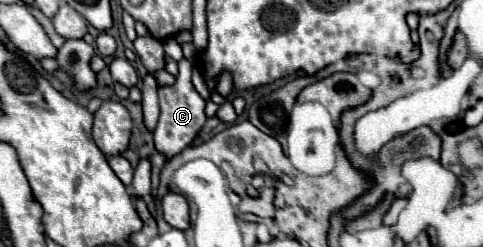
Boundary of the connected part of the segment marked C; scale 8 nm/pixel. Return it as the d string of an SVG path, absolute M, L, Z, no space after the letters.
M183 58L178 62L178 75L173 86L163 86L159 88L159 106L161 106L161 116L157 122L157 128L153 132L153 142L155 150L165 158L171 160L175 154L179 154L183 148L187 148L197 132L203 128L207 116L205 116L205 100L195 92L191 82L194 64Z

